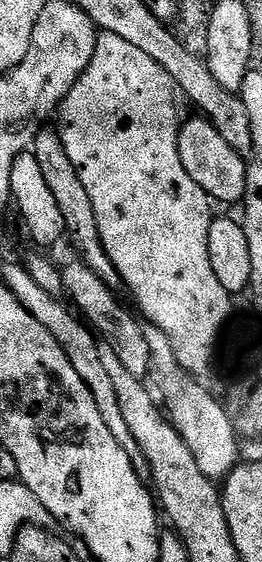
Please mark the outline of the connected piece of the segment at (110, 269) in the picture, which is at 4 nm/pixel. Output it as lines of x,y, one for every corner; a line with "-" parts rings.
41,129
40,135
32,143
31,154
38,160
38,168
42,168
42,176
46,179
46,184
50,188
50,193
54,196
54,201
58,203
58,208
62,211
64,221
64,232
67,241
72,241
72,246
76,249
75,257
84,262
104,281
109,288
116,288
121,285
120,274
114,268
110,256
100,239
98,232
98,220
94,216
94,204
90,204
90,195
78,180
78,172
74,164
70,164
70,156
66,156
66,148
62,144
59,133
55,129

